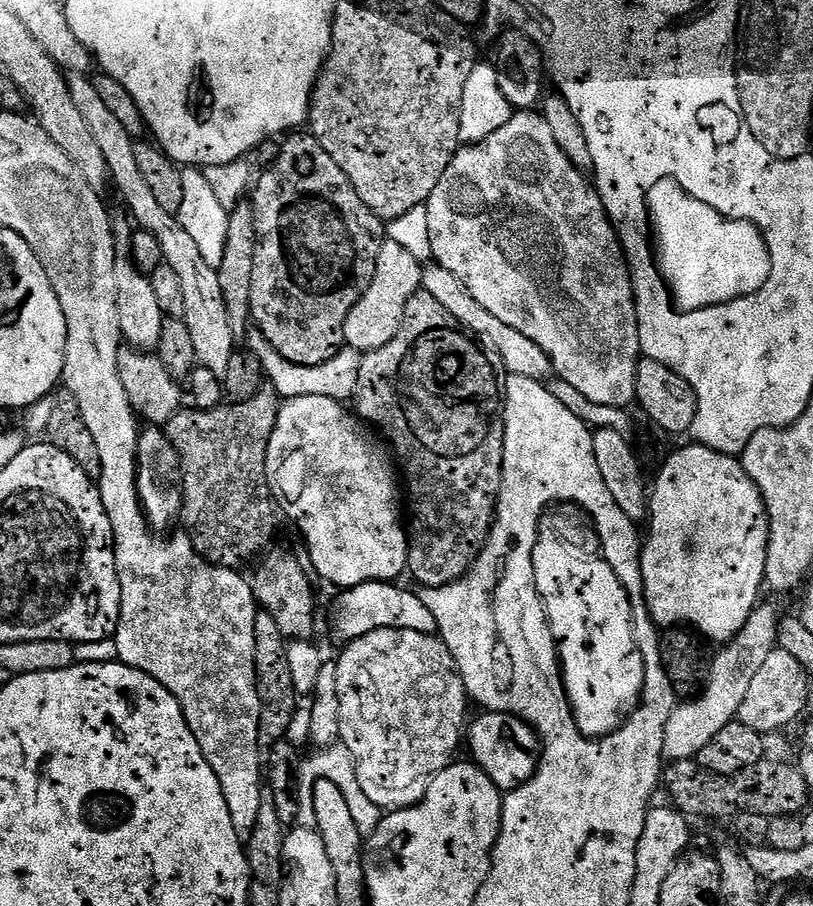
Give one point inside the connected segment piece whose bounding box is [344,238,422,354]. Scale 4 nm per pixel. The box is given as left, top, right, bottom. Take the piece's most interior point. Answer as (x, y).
(378, 315)

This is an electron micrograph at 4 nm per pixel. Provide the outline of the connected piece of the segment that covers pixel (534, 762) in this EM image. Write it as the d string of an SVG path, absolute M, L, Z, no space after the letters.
M485 711L476 721L471 721L466 732L466 748L472 751L471 759L496 783L501 793L507 794L521 788L536 772L540 764L542 741L536 729L509 712Z

